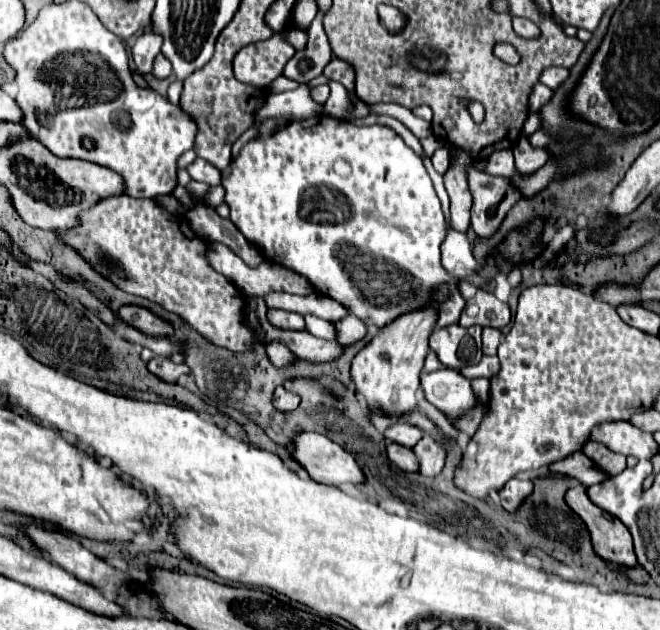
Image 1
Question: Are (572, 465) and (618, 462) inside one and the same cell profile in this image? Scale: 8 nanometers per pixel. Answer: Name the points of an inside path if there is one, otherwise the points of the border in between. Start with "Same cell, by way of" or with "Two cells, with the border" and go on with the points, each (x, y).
Two cells, with the border (583, 452), (590, 459), (592, 459), (592, 461), (594, 461), (594, 463), (600, 469), (602, 469), (602, 471), (608, 472), (611, 476)

